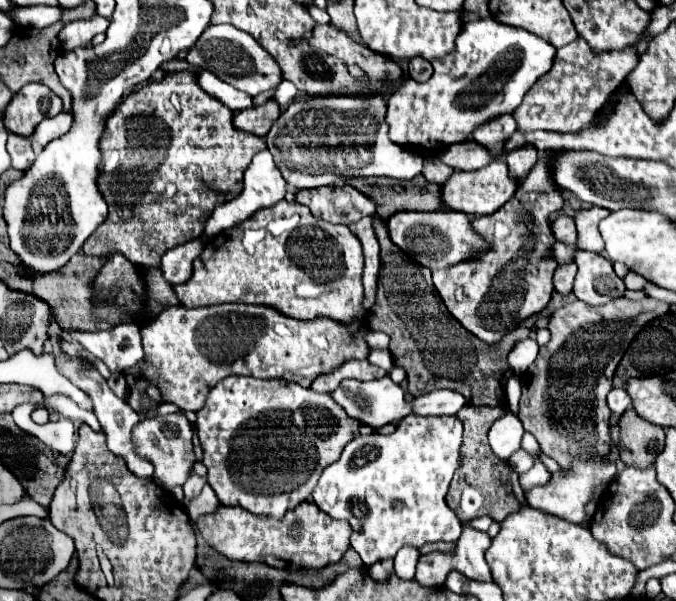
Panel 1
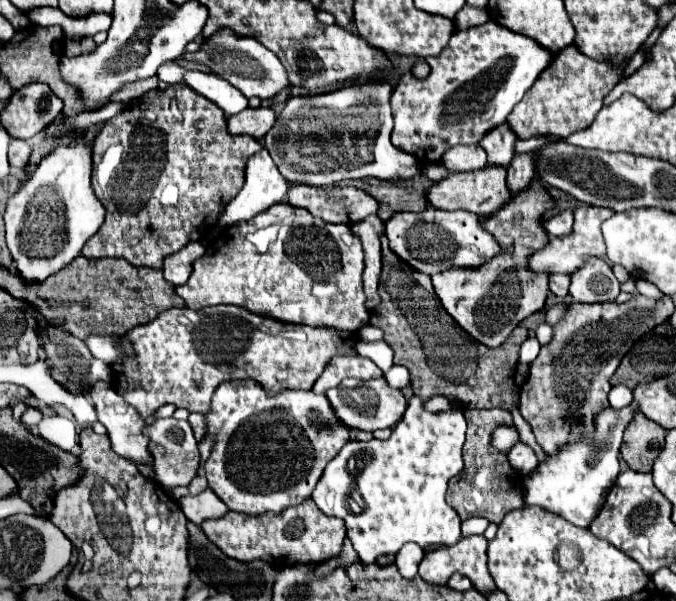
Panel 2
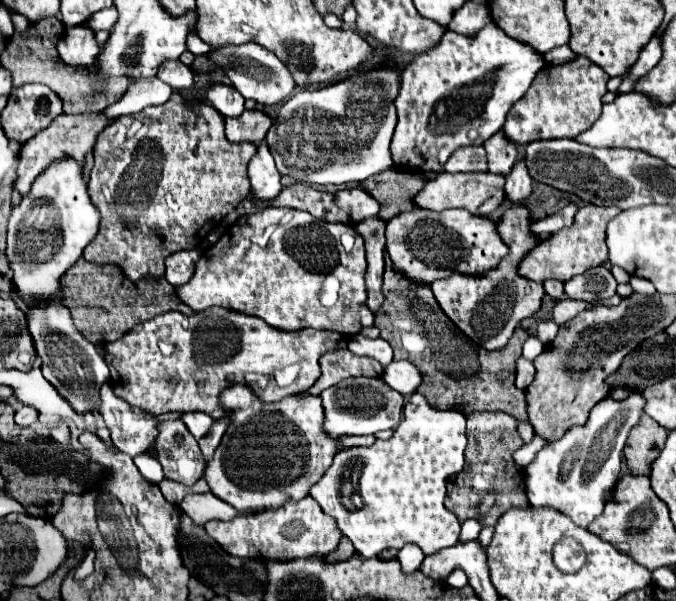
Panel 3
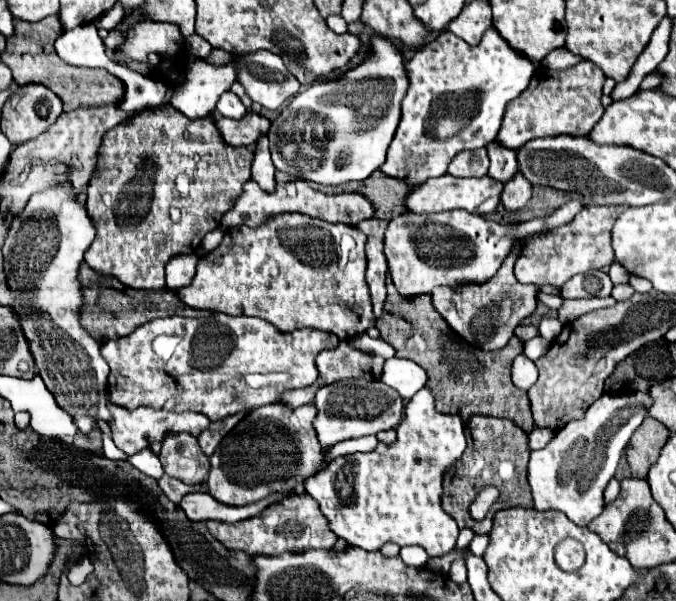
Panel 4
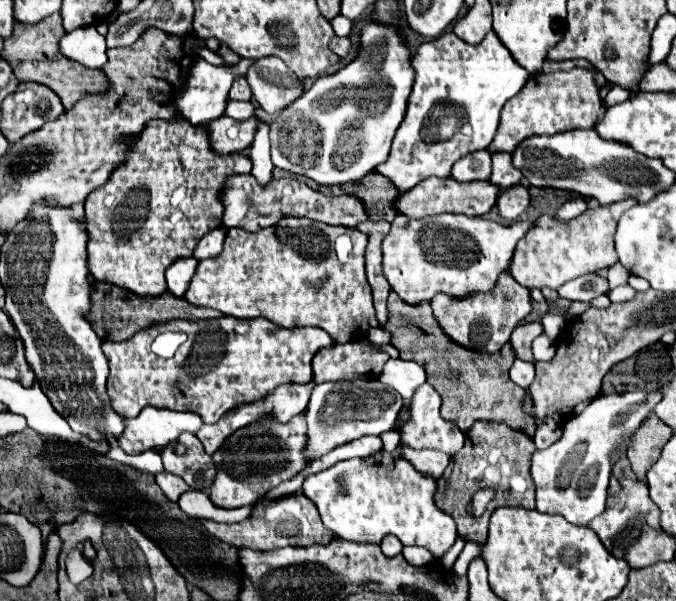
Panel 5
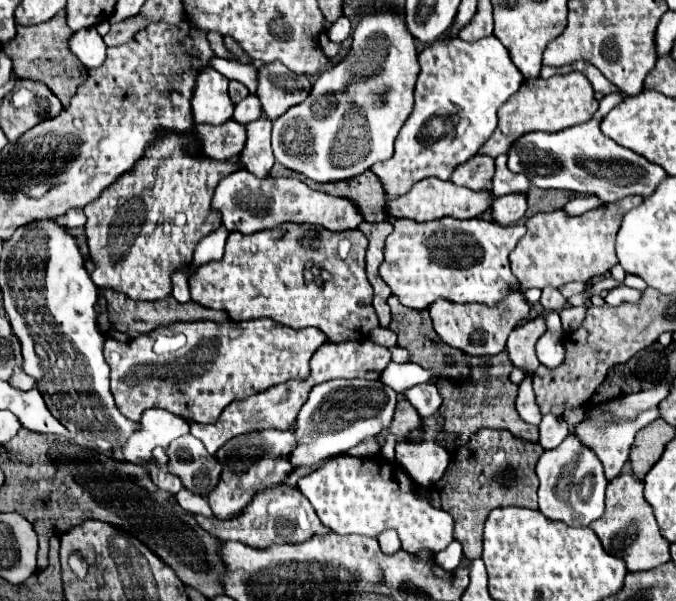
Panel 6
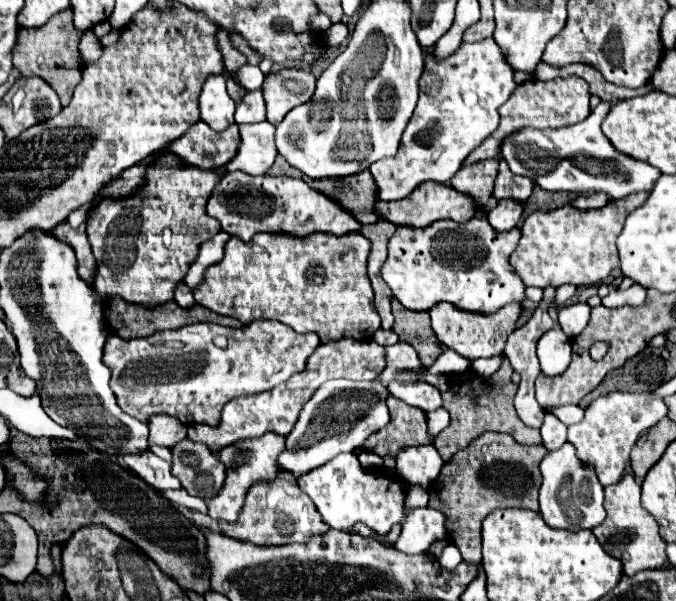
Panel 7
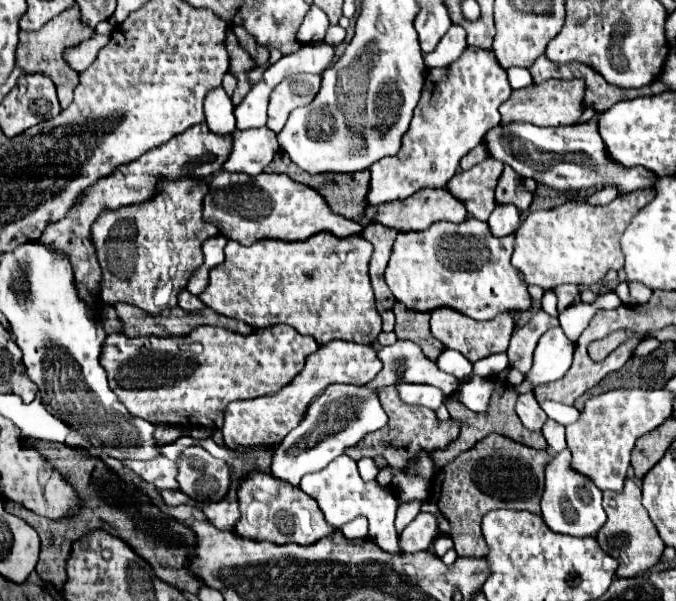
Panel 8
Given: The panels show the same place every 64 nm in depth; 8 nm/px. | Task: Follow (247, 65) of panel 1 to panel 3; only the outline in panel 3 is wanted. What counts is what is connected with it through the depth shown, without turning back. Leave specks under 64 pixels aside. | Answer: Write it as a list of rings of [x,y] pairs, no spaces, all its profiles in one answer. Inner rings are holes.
[[[254,42],[250,44],[240,44],[240,46],[234,46],[234,44],[228,44],[228,46],[222,46],[222,48],[212,48],[206,58],[210,62],[214,62],[218,66],[218,70],[224,70],[222,72],[222,78],[226,78],[244,98],[252,98],[260,104],[278,104],[278,102],[284,102],[286,98],[292,96],[296,84],[286,68],[286,64],[282,60],[278,60],[278,56]]]

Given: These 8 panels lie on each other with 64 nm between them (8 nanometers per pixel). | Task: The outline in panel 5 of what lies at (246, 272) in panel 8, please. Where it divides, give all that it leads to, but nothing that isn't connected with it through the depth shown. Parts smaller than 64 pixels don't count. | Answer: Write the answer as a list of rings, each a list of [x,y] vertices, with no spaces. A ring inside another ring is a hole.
[[[284,216],[278,220],[274,228],[262,228],[258,232],[246,232],[244,228],[232,228],[226,232],[224,252],[216,258],[208,258],[198,262],[196,274],[190,280],[190,286],[184,294],[186,302],[194,306],[206,306],[224,312],[234,318],[268,318],[282,328],[296,326],[316,326],[326,330],[334,342],[350,342],[360,340],[374,326],[380,326],[372,306],[370,286],[366,282],[365,250],[366,234],[356,228],[344,226],[328,226],[308,218]],[[348,234],[352,238],[352,250],[348,254],[348,262],[342,264],[336,254],[336,238]]]

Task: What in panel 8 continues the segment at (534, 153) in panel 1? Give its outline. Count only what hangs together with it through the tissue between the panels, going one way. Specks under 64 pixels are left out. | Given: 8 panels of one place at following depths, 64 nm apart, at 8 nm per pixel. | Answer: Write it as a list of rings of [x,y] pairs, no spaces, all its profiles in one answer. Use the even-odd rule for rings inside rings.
[[[498,204],[494,208],[494,212],[490,214],[488,218],[488,224],[490,224],[490,232],[494,236],[506,236],[506,234],[512,234],[518,230],[518,224],[520,224],[520,212],[518,208],[514,208],[512,204]]]

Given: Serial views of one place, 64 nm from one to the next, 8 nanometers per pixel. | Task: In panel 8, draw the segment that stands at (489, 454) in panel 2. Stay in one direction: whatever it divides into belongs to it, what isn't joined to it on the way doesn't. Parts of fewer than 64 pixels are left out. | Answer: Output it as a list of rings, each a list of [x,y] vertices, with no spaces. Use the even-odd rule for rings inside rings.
[[[490,434],[474,448],[460,452],[446,468],[442,468],[430,486],[430,500],[422,504],[424,512],[438,516],[442,534],[454,540],[458,556],[482,558],[486,544],[480,532],[480,520],[494,508],[514,508],[540,514],[540,496],[544,490],[544,466],[552,460],[552,452],[518,444],[506,436]]]

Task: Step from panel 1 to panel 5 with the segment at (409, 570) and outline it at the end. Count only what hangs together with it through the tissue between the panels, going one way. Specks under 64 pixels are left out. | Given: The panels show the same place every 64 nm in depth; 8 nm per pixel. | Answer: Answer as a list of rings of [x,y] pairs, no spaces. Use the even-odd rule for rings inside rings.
[[[406,546],[406,548],[402,550],[402,556],[404,556],[410,564],[414,564],[414,566],[426,566],[426,564],[432,564],[432,562],[434,562],[432,554],[430,554],[426,548],[420,548],[420,546]]]

